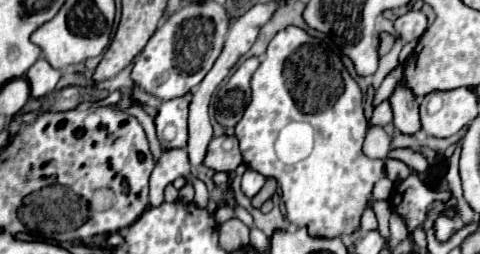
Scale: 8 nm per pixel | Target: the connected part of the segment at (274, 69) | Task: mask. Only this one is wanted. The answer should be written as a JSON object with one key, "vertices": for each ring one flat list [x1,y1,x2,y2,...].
{"vertices":[[286,27,280,33,276,33,276,37,270,41,260,67,252,75,251,91,250,105,246,107,242,119,236,125,236,137,240,141,240,151,242,151,242,159,244,159,246,167,262,173,264,177,274,177,278,181,278,187,282,189,282,199,286,203,286,217,296,227,306,227,308,233,312,233,312,237,342,237,346,233,356,231,360,227,360,217,362,217,364,209,372,201,372,187,384,175,384,161,368,159,362,153,362,143,364,143,364,137,368,131,368,121,364,117,364,105,362,105,362,93,360,93,360,87,356,85,356,81,348,75,340,57,336,53,330,53,328,49,324,49,322,43,318,39,310,37,304,29]]}

